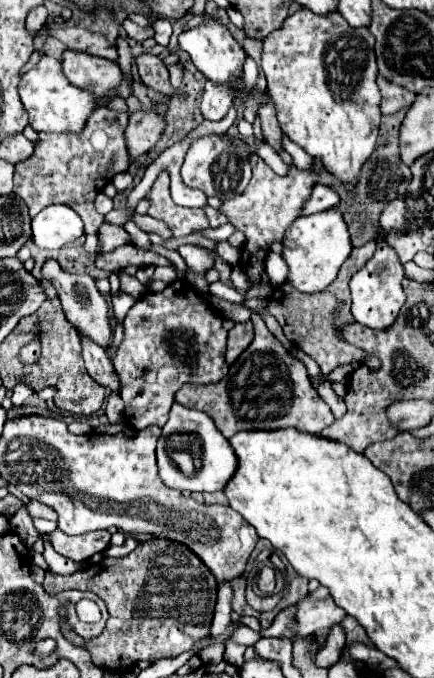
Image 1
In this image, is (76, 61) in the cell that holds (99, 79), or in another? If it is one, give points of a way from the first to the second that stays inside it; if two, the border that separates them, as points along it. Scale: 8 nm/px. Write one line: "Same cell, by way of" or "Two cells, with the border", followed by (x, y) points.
Same cell, by way of (91, 65)

